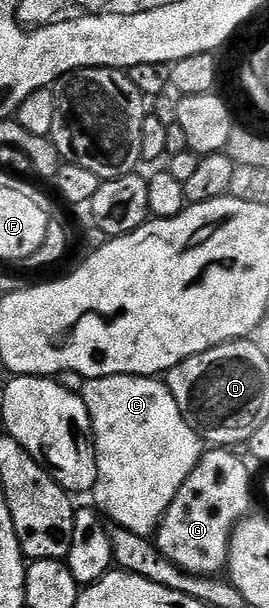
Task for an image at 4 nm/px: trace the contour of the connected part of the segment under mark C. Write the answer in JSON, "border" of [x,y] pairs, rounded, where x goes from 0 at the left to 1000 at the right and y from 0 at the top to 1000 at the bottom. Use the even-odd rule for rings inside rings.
{"border":[[[338,620],[297,648],[346,692],[346,732],[361,738],[361,793],[338,808],[342,829],[416,862],[565,885],[621,834],[665,814],[665,801],[725,775],[755,743],[751,722],[680,689],[680,676],[665,676],[665,663],[651,663],[625,632],[584,620]]]}

